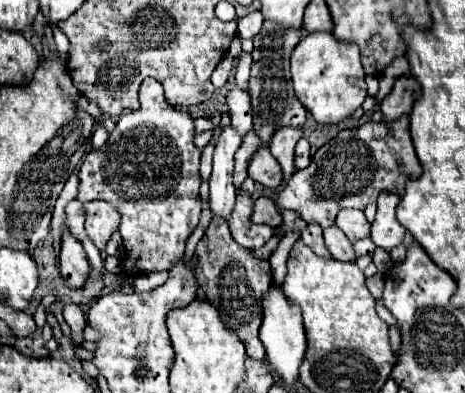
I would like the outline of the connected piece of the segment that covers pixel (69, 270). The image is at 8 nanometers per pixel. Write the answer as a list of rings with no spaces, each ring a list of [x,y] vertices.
[[[63,225],[61,229],[61,253],[59,253],[61,275],[65,277],[69,287],[81,287],[89,275],[89,263],[81,241],[77,241],[69,229]]]

